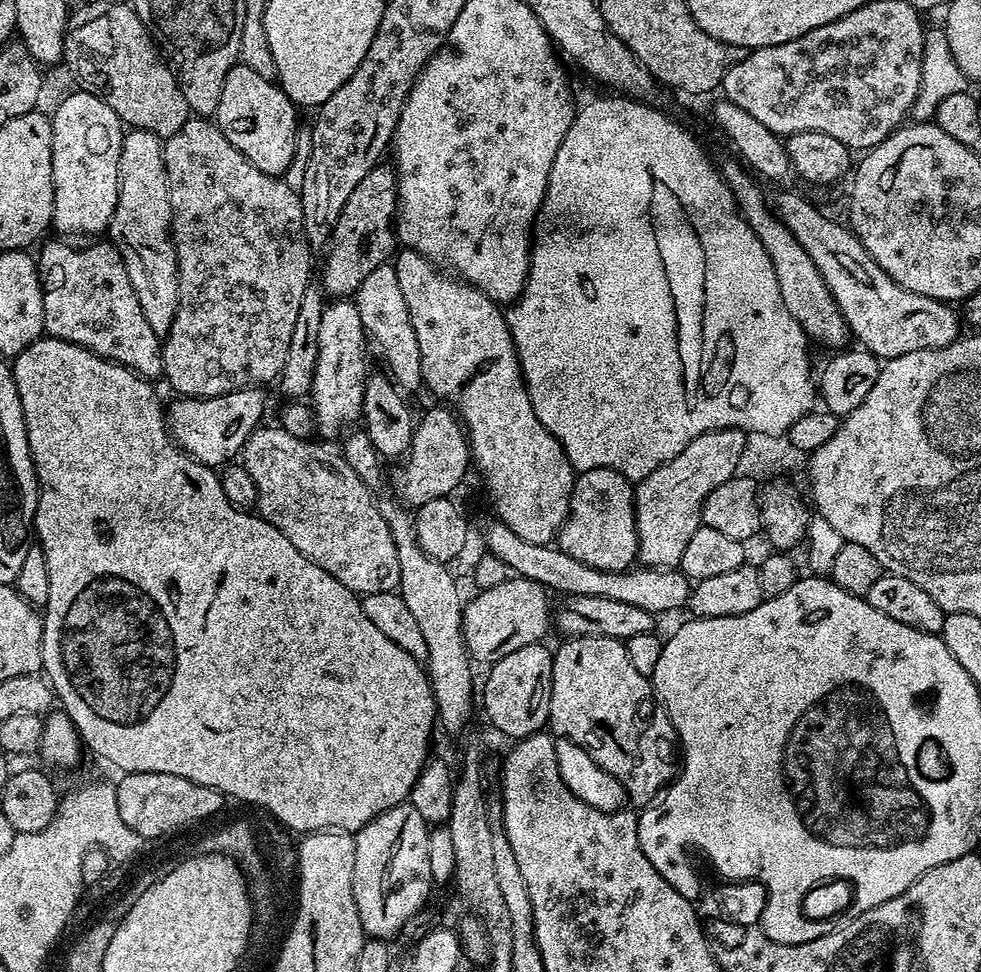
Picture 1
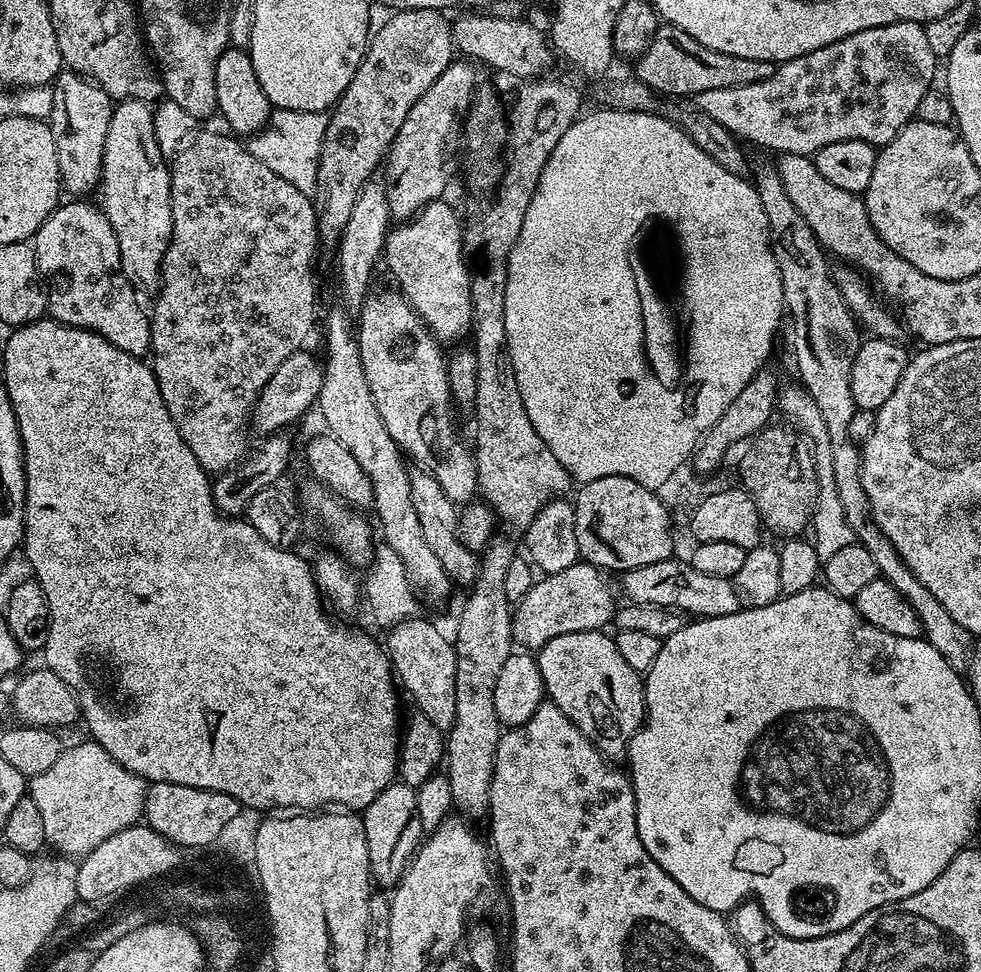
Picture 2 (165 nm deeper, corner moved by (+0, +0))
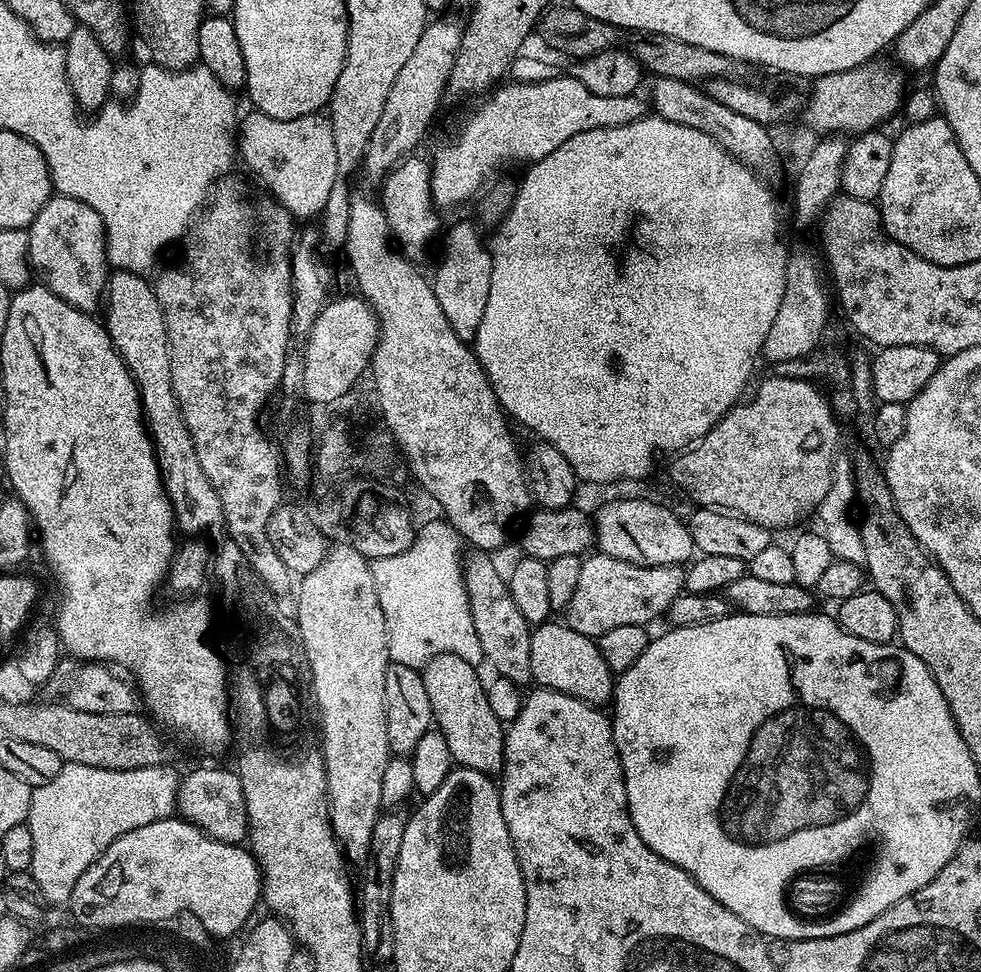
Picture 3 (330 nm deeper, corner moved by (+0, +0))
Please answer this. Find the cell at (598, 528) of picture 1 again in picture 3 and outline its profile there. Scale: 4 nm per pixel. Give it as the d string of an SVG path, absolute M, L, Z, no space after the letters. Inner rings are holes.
M644 500L610 501L594 513L594 544L603 555L622 558L622 562L634 562L638 566L684 566L693 559L694 549L690 530L683 519L679 520L663 503Z

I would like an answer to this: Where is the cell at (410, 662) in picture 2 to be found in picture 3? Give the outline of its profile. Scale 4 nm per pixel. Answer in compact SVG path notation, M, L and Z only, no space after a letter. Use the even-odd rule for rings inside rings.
M438 654L428 661L422 669L422 675L426 682L426 694L430 698L430 710L435 727L446 738L446 746L450 746L453 765L499 774L504 770L504 734L505 725L490 710L488 701L488 689L480 674L477 665L466 662L466 658L458 658L458 654Z

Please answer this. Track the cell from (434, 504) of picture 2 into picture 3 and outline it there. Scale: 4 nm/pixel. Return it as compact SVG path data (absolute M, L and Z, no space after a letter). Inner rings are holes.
M472 550L463 557L464 585L468 595L470 614L474 622L474 630L478 634L478 642L484 651L484 659L491 662L497 676L505 676L510 682L521 686L532 680L530 670L530 638L532 628L528 620L522 618L518 606L514 606L514 598L510 598L508 581L505 573L496 569L489 553L484 550Z

